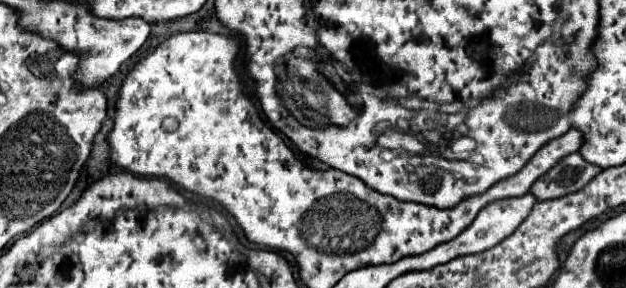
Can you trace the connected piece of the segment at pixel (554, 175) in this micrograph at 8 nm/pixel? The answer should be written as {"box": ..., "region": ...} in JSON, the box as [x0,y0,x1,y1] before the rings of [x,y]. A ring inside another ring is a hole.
{"box":[531,152,601,200],"region":[[[577,152],[561,158],[547,174],[543,174],[533,186],[531,194],[537,200],[553,200],[571,192],[581,190],[597,172],[601,172],[599,166],[591,166],[589,162],[583,162]]]}

